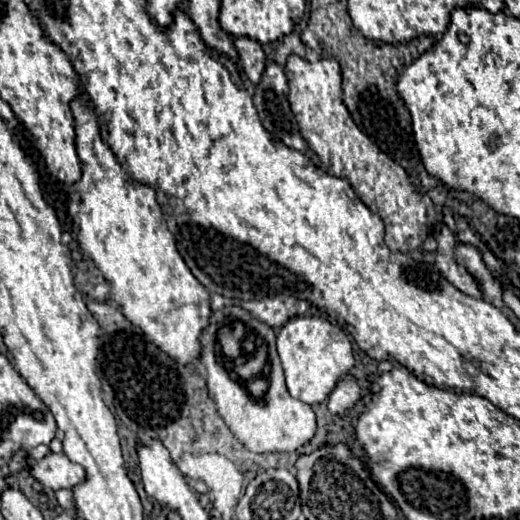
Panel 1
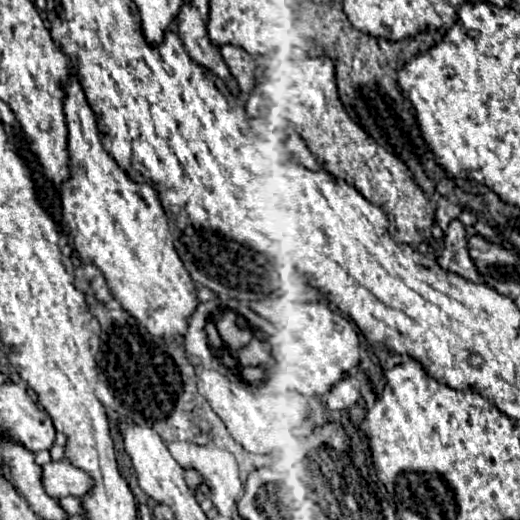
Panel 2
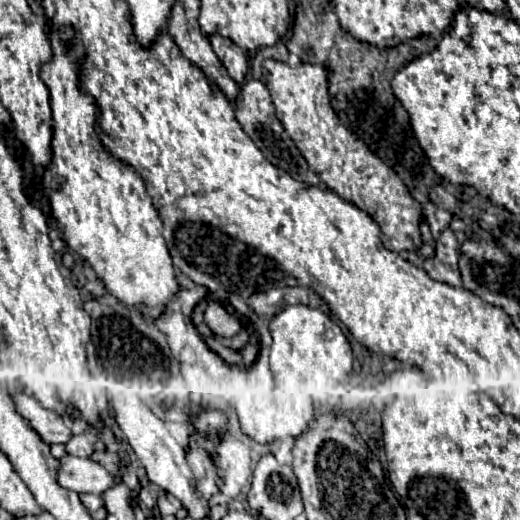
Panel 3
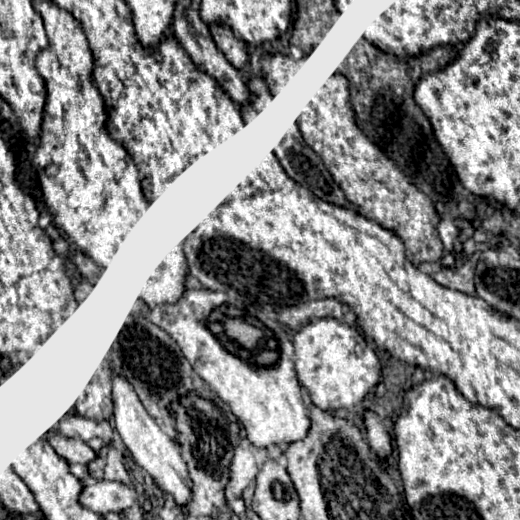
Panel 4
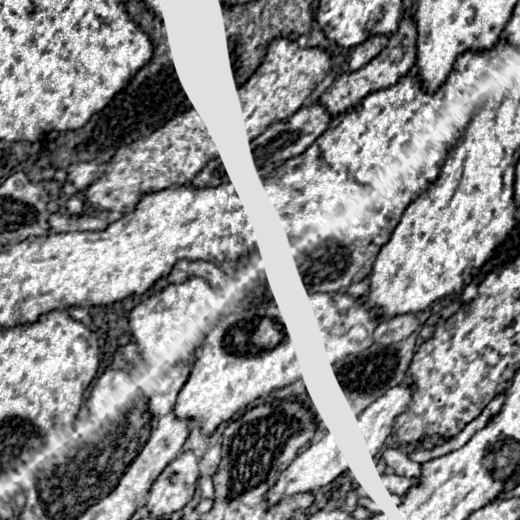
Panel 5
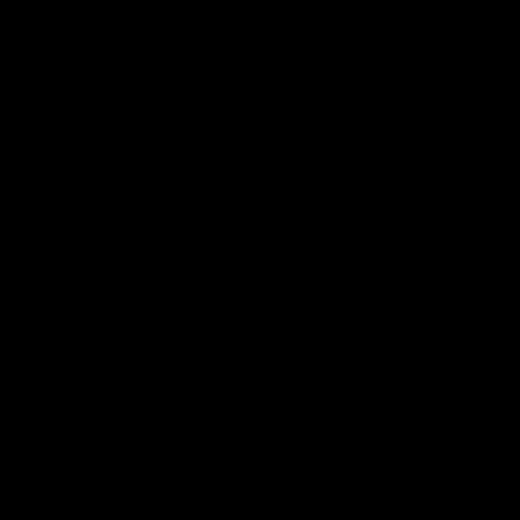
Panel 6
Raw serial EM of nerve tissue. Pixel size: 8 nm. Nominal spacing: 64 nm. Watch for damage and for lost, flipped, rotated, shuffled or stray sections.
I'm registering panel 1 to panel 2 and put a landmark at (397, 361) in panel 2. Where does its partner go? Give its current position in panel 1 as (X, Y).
(392, 367)

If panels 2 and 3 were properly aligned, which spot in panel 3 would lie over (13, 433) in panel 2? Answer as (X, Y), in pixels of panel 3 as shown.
(22, 426)

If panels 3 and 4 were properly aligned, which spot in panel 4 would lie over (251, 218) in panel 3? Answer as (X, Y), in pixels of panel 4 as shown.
(274, 231)

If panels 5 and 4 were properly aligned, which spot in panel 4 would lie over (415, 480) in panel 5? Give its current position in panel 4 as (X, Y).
(69, 443)

